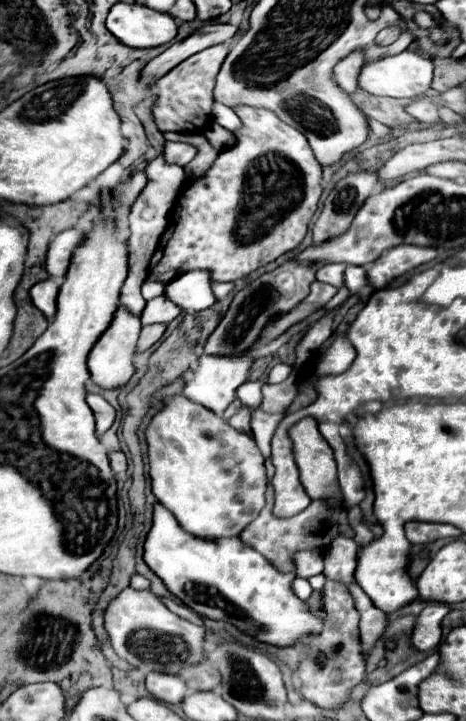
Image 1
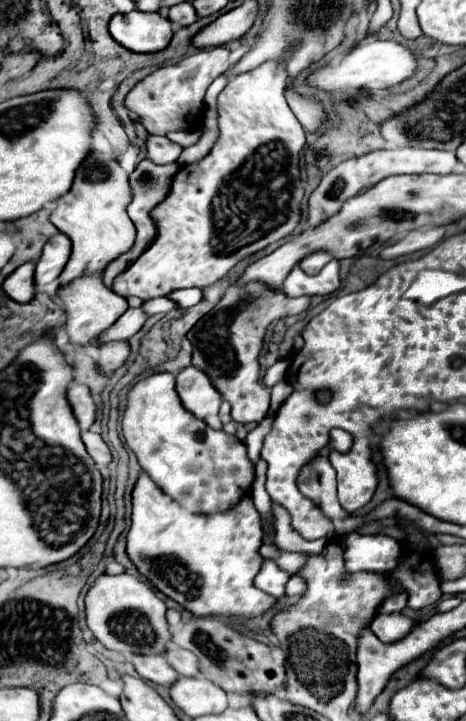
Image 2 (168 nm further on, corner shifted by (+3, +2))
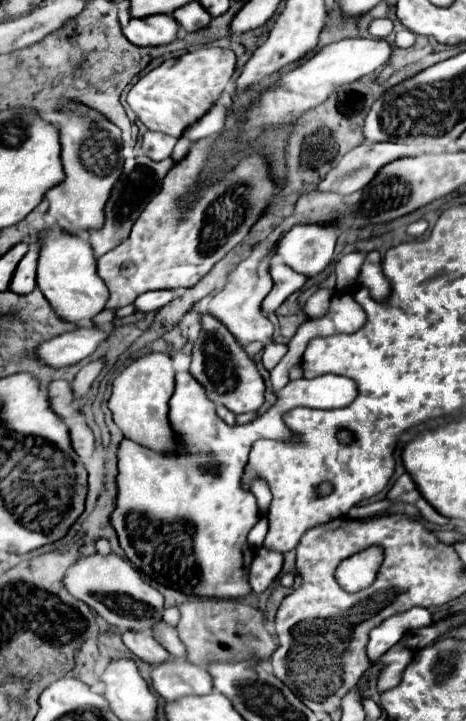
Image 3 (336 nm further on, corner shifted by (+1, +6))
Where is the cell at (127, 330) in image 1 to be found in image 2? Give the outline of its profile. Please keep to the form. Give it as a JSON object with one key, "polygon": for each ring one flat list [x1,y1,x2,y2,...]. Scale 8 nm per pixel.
{"polygon":[[82,274,78,278,74,278,68,284,58,286,56,296,62,300,64,310,66,310,66,324,64,330,70,338,72,344,76,346,92,346,92,336,96,336,96,332,102,332,104,328,108,328,108,324,112,324,112,320,118,320,118,316,122,316,128,310,128,304,122,296,116,296,98,274]]}

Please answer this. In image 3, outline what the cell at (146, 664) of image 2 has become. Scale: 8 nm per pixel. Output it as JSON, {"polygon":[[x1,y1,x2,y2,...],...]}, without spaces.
{"polygon":[[124,632,122,642,136,658,152,666,170,660,170,654,154,640,150,632]]}

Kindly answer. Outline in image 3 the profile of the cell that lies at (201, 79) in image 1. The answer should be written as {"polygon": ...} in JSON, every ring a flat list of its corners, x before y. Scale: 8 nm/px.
{"polygon":[[198,48,180,58,164,60,158,68,142,76,126,96,126,102,148,130,166,132,180,138,188,126,198,122,228,86,236,54,230,48]]}

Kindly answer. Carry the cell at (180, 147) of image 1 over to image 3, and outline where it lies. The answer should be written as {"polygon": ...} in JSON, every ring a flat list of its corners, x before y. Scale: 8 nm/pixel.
{"polygon":[[146,132,142,140,142,152,152,160,166,160,172,156,178,138,162,134,162,132]]}

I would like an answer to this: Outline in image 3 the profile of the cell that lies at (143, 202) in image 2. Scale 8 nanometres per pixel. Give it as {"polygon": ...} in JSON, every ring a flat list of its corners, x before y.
{"polygon":[[138,156,132,160,126,160,124,164,124,172,120,176,120,186,114,188,108,204,106,204,106,224,102,230,94,230,90,232,90,244,92,250,98,256,114,250,118,244,122,244,122,240,126,240,126,236,130,236,130,228,136,220,136,208,138,214,142,212,142,208,146,206,146,202,152,198,152,190,154,194,158,192,158,188,162,186,162,180,166,176,166,172,174,166,174,160,162,160,162,162,154,162,148,156]]}

